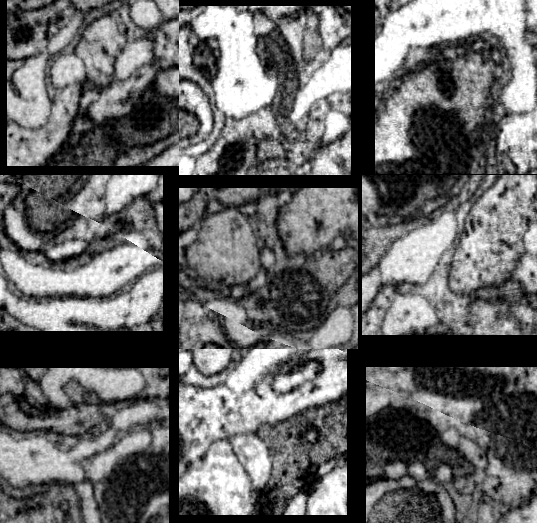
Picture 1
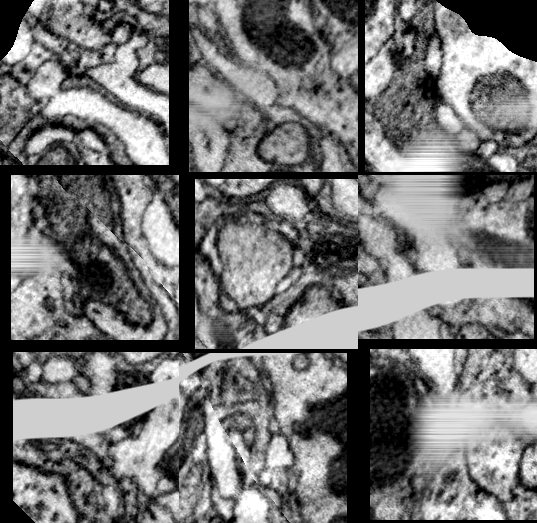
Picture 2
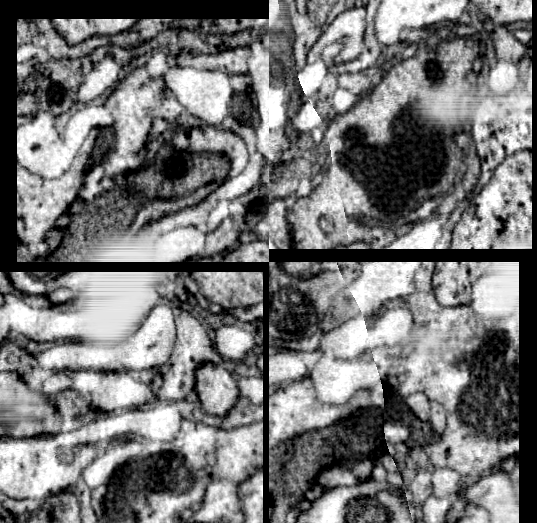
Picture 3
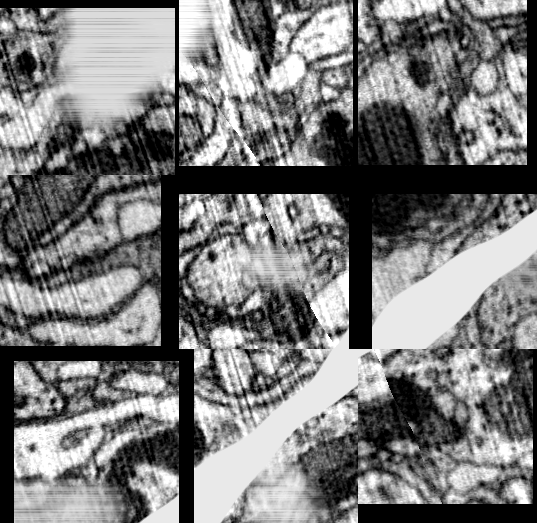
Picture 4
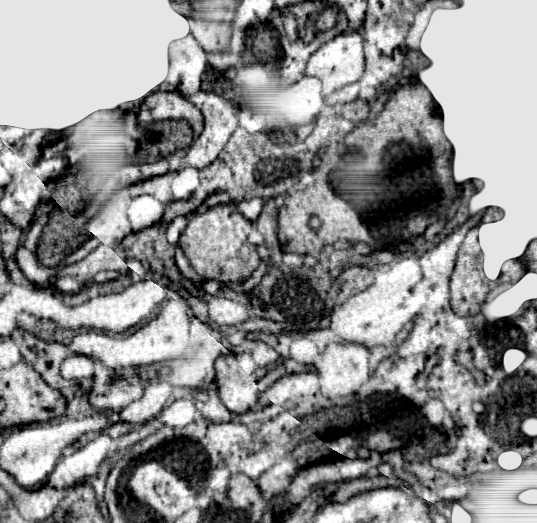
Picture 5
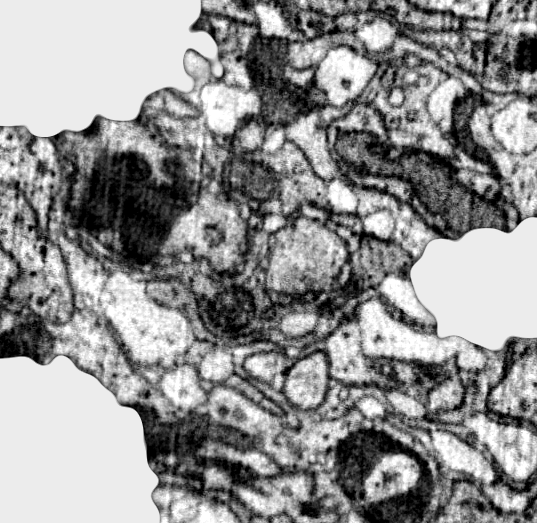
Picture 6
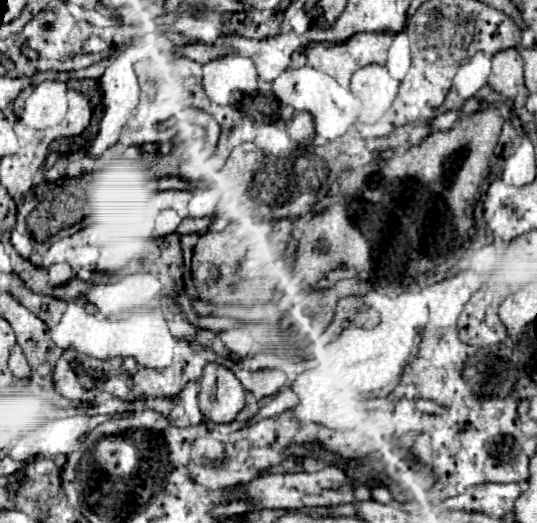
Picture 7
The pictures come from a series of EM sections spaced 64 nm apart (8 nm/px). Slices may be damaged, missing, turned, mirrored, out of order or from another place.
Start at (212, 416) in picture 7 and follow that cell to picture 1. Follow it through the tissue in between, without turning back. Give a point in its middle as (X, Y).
(213, 352)

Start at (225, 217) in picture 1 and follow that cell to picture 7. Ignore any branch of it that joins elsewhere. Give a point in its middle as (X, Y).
(246, 258)

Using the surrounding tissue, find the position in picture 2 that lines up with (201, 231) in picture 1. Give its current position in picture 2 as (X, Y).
(224, 272)

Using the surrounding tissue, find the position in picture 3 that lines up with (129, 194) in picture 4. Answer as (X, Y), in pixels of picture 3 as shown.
(167, 227)

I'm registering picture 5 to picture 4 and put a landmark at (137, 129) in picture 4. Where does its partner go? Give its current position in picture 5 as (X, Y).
(132, 113)

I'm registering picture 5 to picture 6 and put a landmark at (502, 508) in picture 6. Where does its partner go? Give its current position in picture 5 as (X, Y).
(45, 516)

